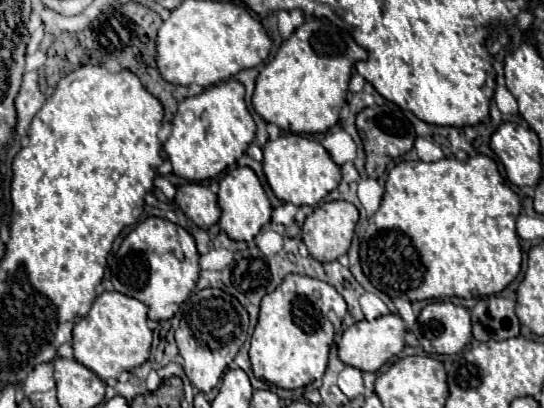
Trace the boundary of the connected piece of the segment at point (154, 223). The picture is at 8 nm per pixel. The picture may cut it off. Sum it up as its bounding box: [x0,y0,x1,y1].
[111,218,199,320]

